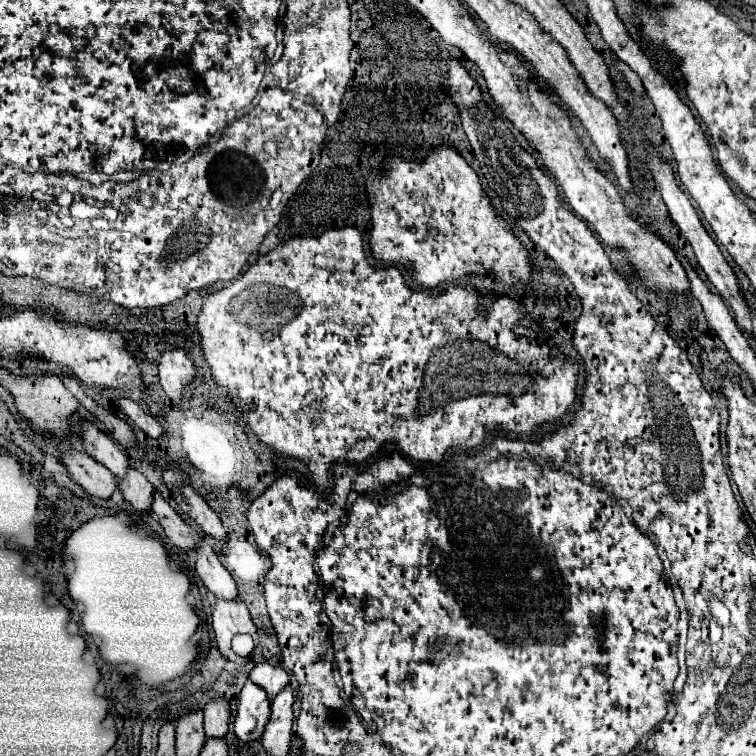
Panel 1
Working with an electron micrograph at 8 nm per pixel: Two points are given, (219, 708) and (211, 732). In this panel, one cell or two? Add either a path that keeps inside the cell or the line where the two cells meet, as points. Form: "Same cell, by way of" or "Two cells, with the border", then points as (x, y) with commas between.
Same cell, by way of (221, 717)

